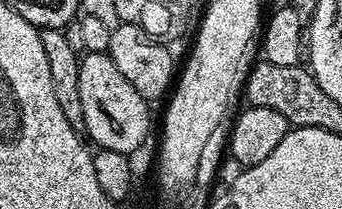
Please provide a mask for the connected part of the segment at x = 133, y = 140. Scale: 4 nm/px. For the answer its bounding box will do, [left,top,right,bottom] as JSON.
[79,53,152,155]

